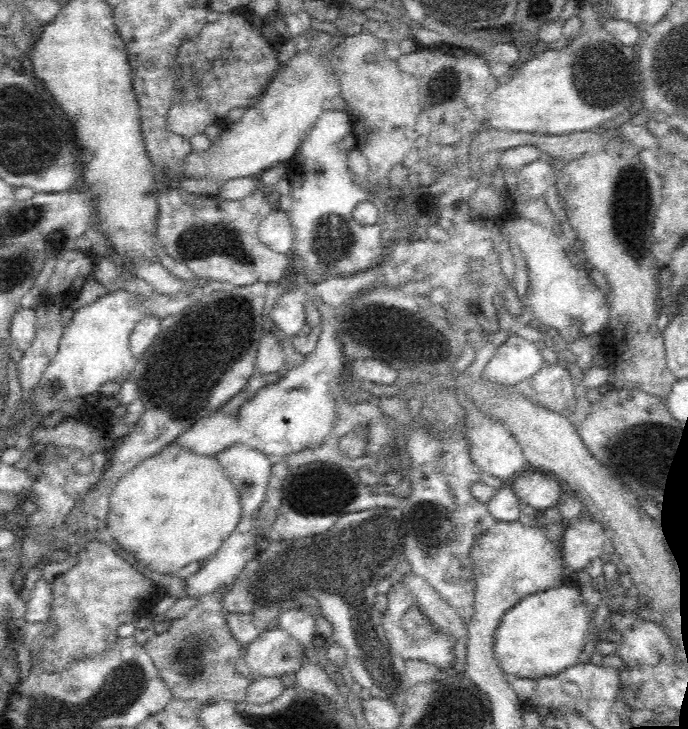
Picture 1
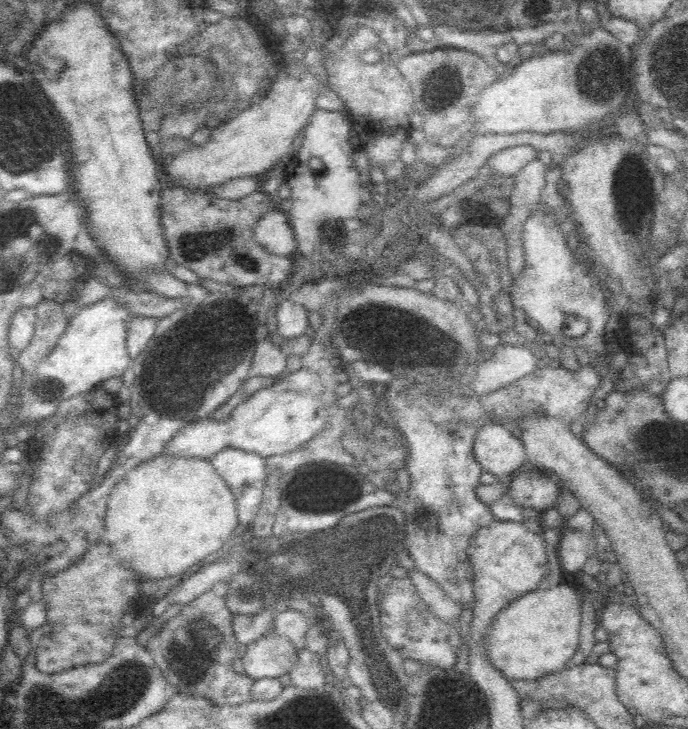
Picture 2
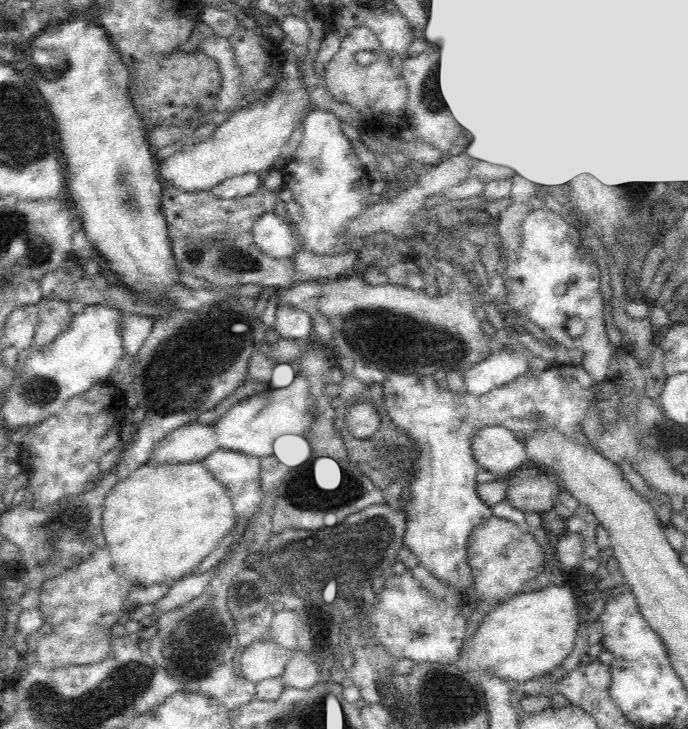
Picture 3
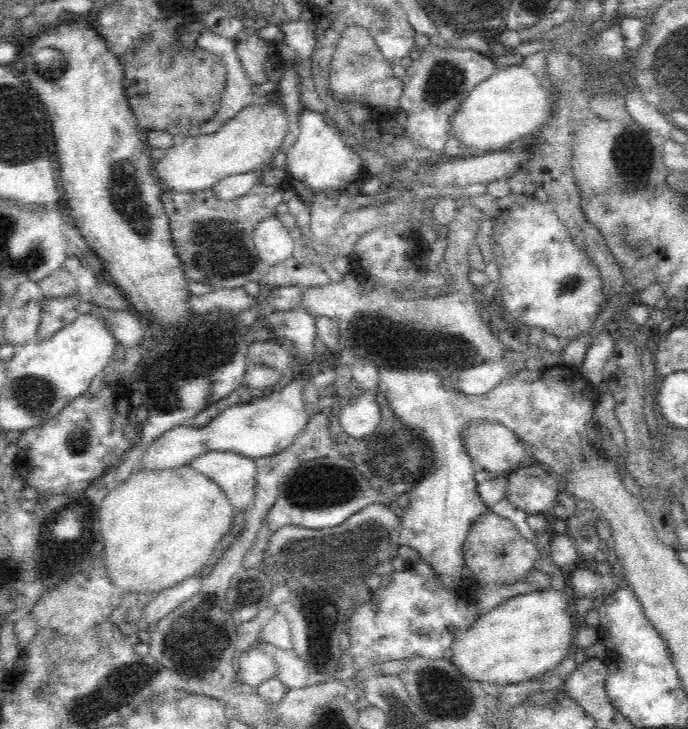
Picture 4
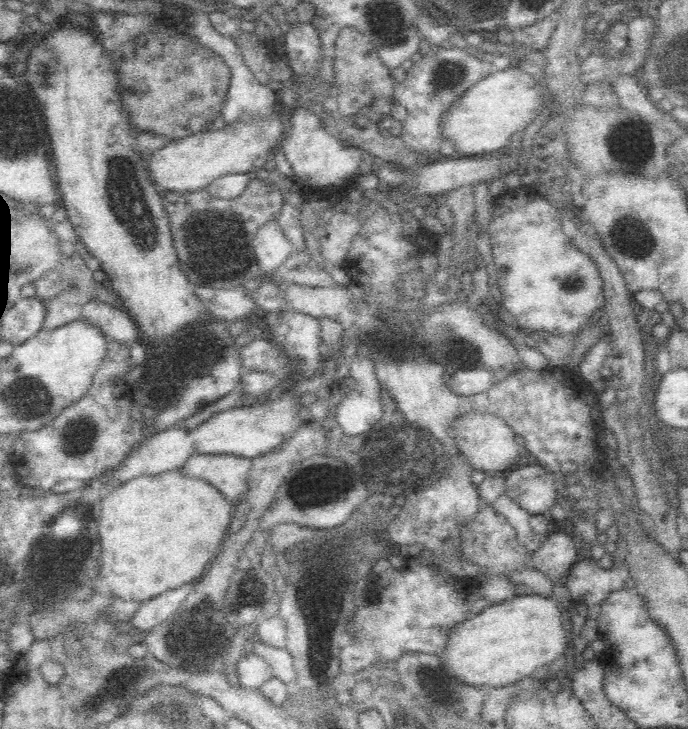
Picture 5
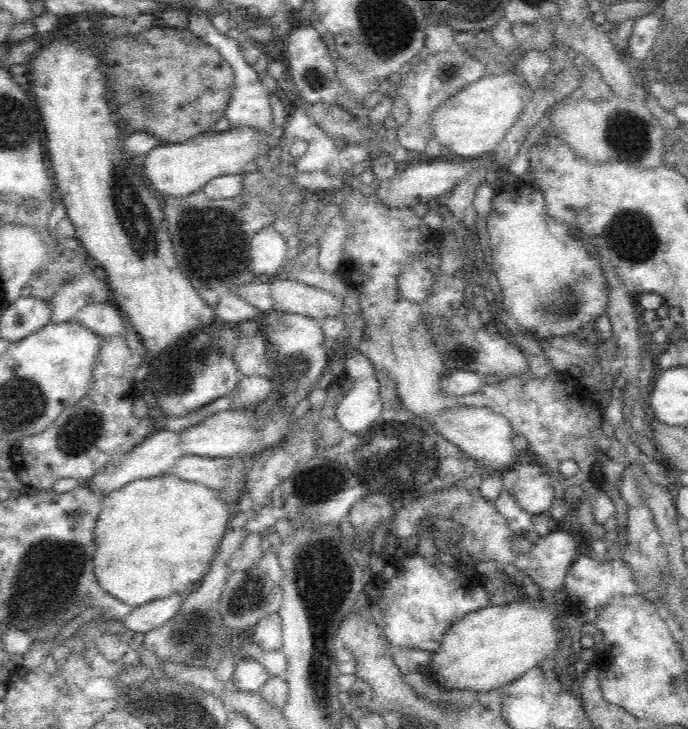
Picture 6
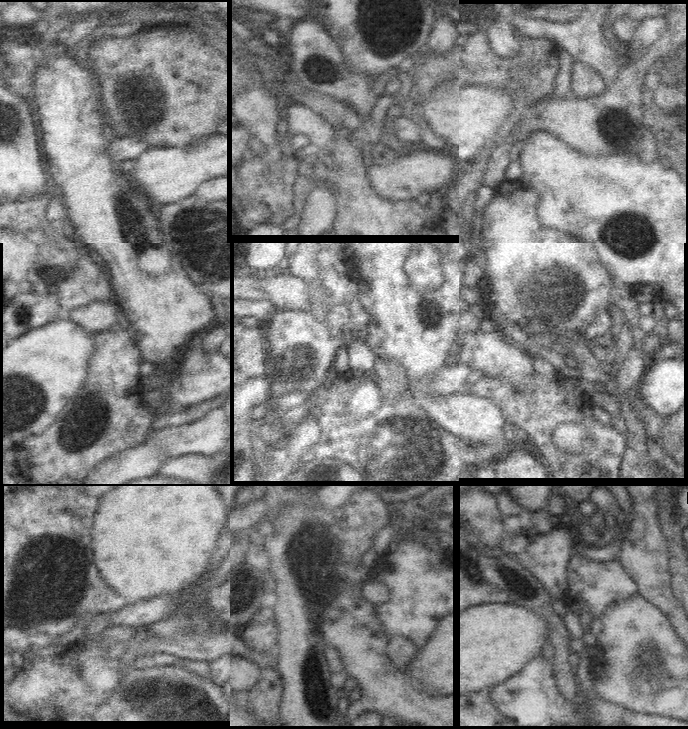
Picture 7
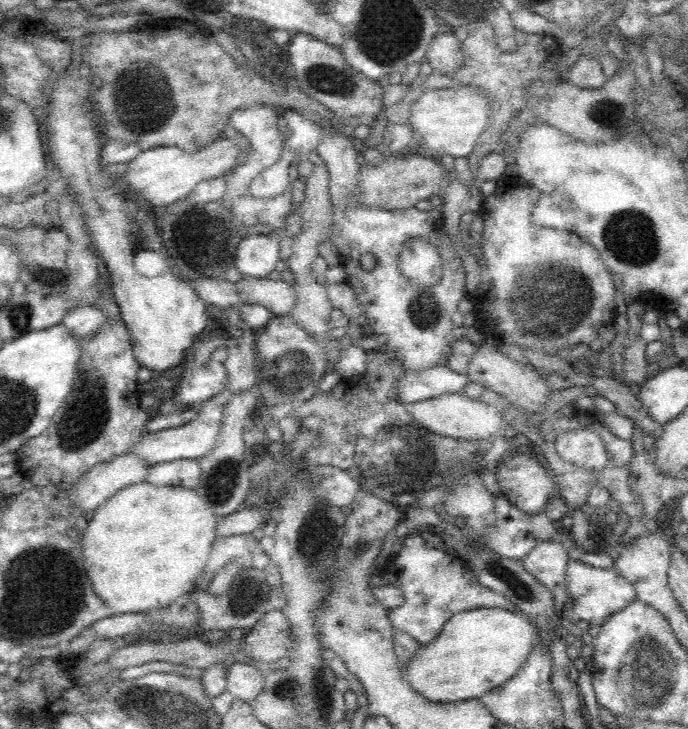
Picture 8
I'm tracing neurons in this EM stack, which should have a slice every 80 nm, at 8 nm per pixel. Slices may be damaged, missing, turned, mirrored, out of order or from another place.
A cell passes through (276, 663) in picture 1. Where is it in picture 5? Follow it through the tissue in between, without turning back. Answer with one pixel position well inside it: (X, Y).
(253, 671)

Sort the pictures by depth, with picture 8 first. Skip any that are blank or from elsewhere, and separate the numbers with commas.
8, 7, 6, 5, 4, 3, 2, 1

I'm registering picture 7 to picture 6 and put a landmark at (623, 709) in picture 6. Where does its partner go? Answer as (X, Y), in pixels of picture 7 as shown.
(623, 705)

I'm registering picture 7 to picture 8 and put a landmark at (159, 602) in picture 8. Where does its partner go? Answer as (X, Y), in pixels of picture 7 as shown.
(163, 594)

